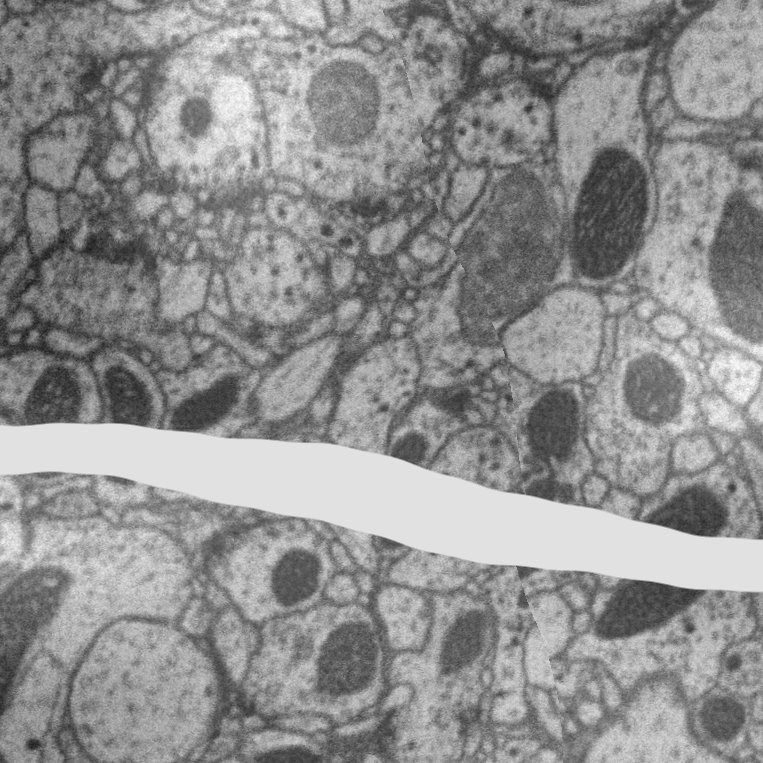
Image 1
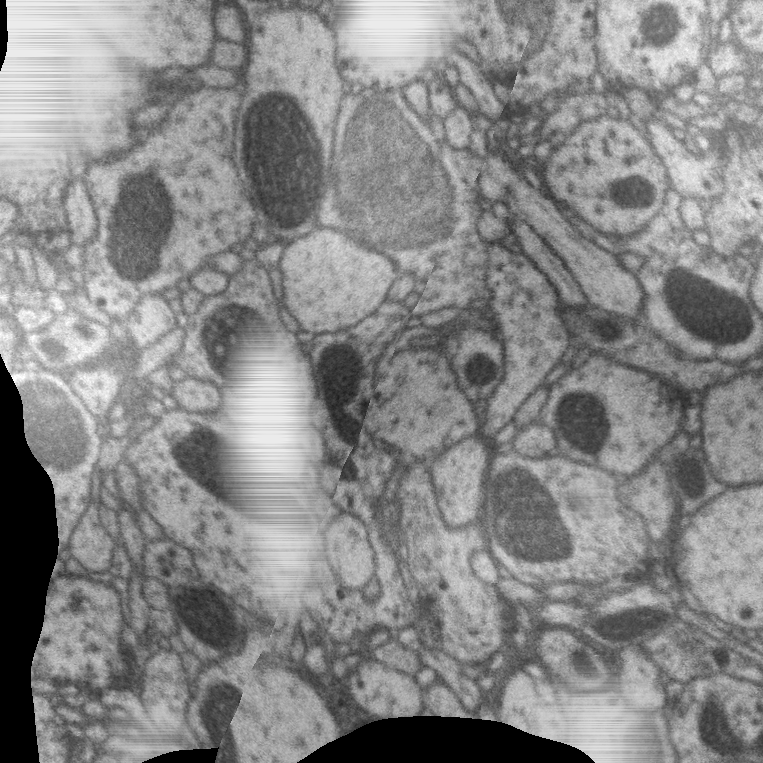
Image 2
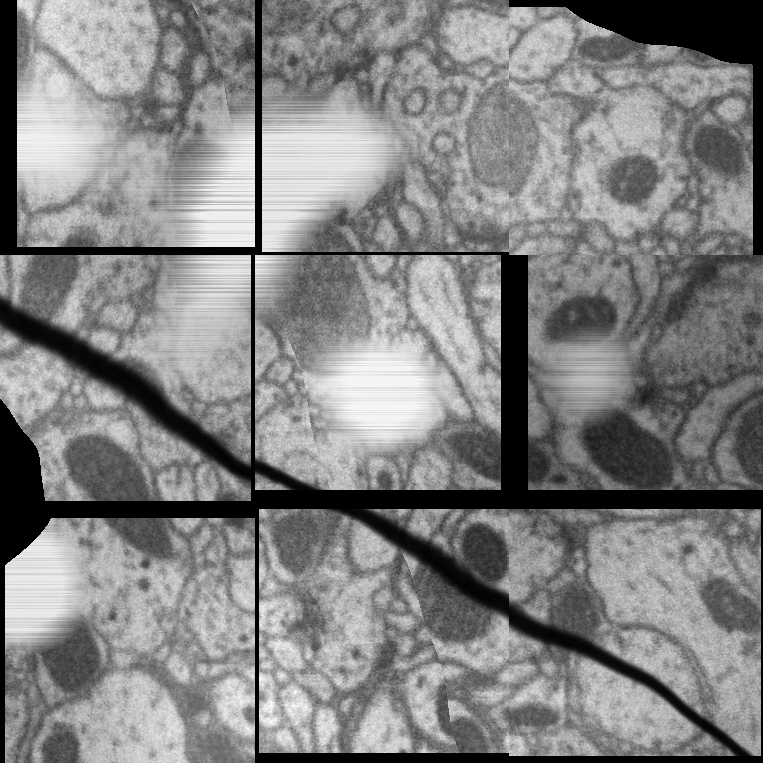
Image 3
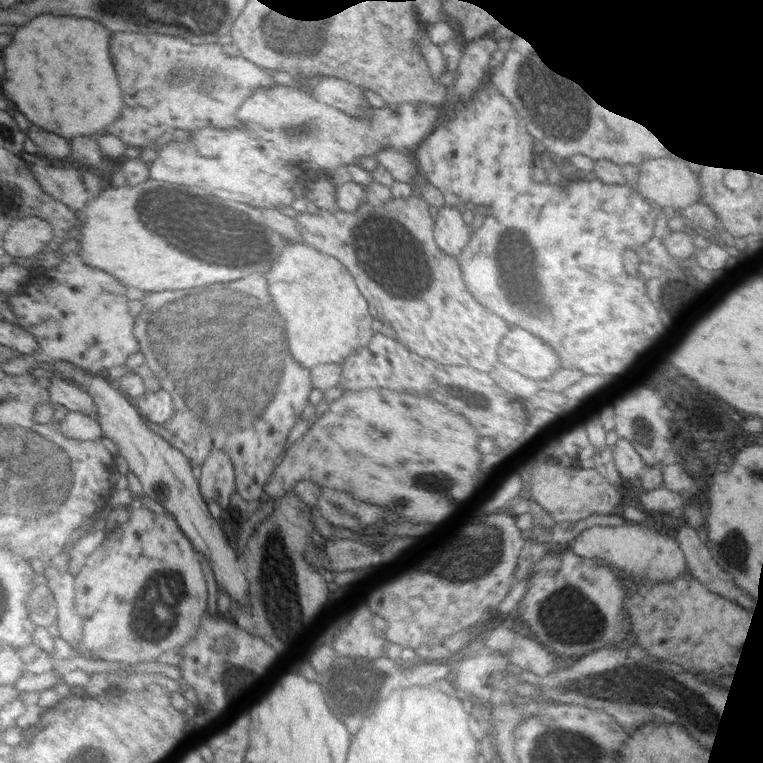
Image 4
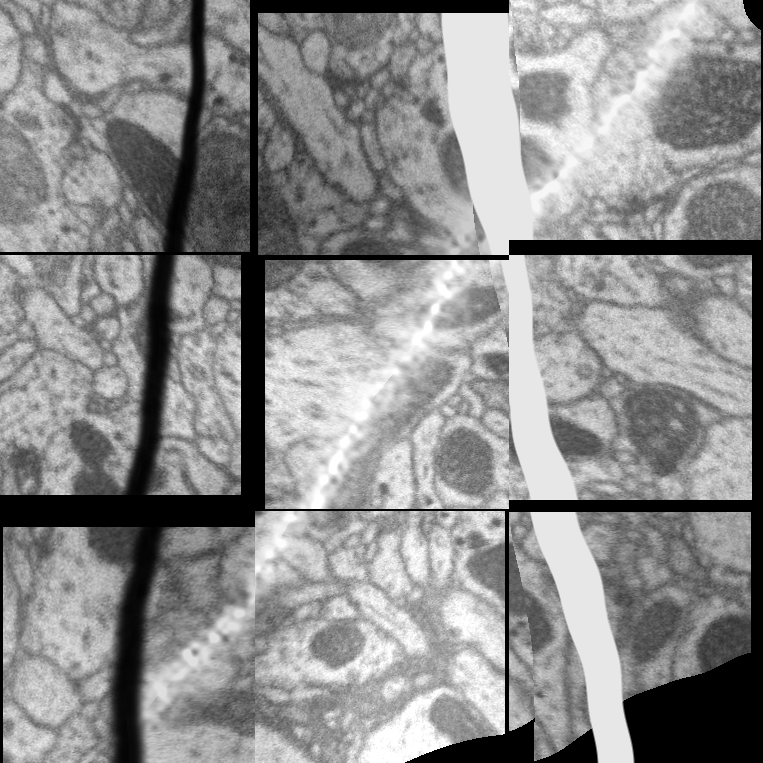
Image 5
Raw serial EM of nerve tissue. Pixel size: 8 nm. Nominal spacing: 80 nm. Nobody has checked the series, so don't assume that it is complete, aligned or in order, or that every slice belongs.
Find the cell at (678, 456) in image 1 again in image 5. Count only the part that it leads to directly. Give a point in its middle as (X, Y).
(109, 385)

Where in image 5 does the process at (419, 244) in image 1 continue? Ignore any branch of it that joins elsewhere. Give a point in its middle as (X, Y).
(278, 151)

